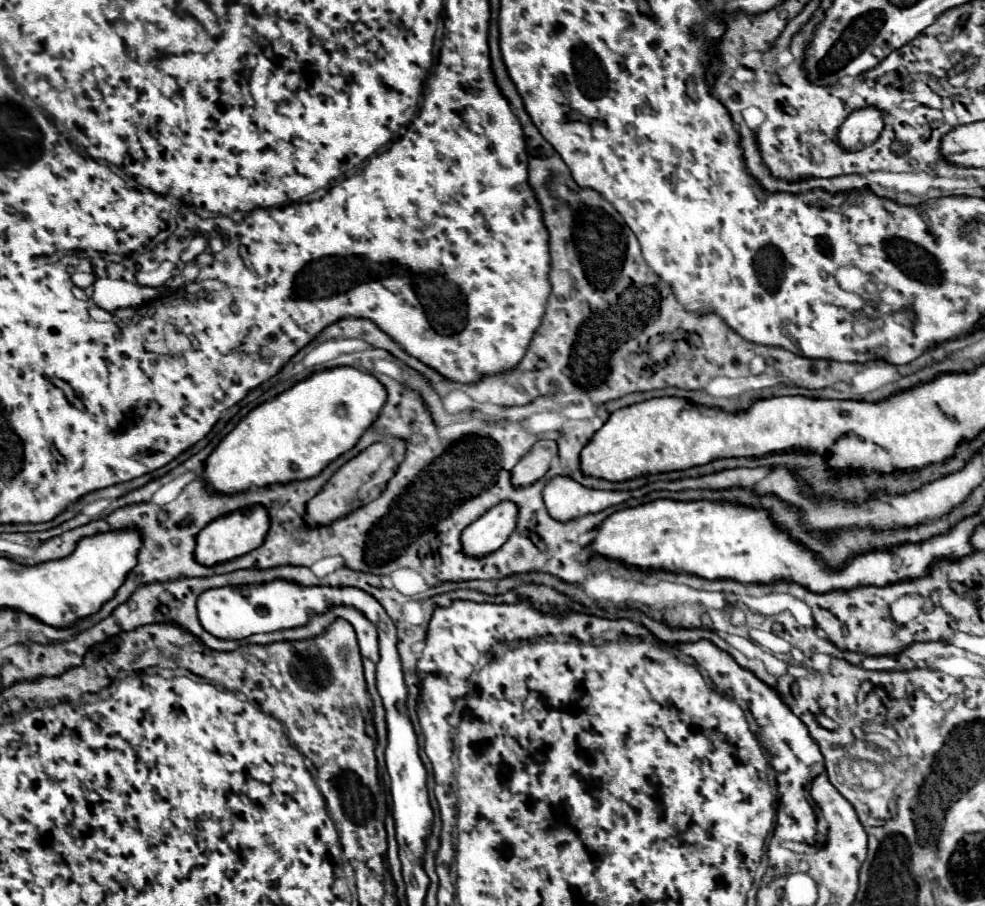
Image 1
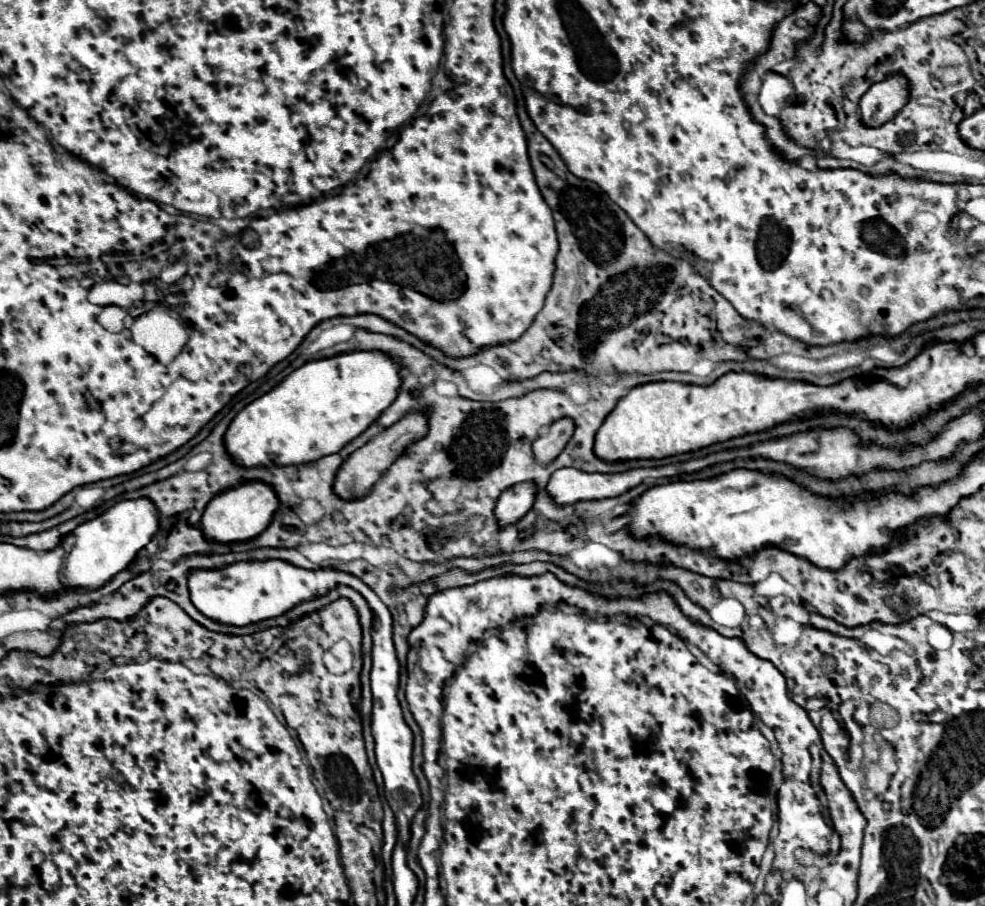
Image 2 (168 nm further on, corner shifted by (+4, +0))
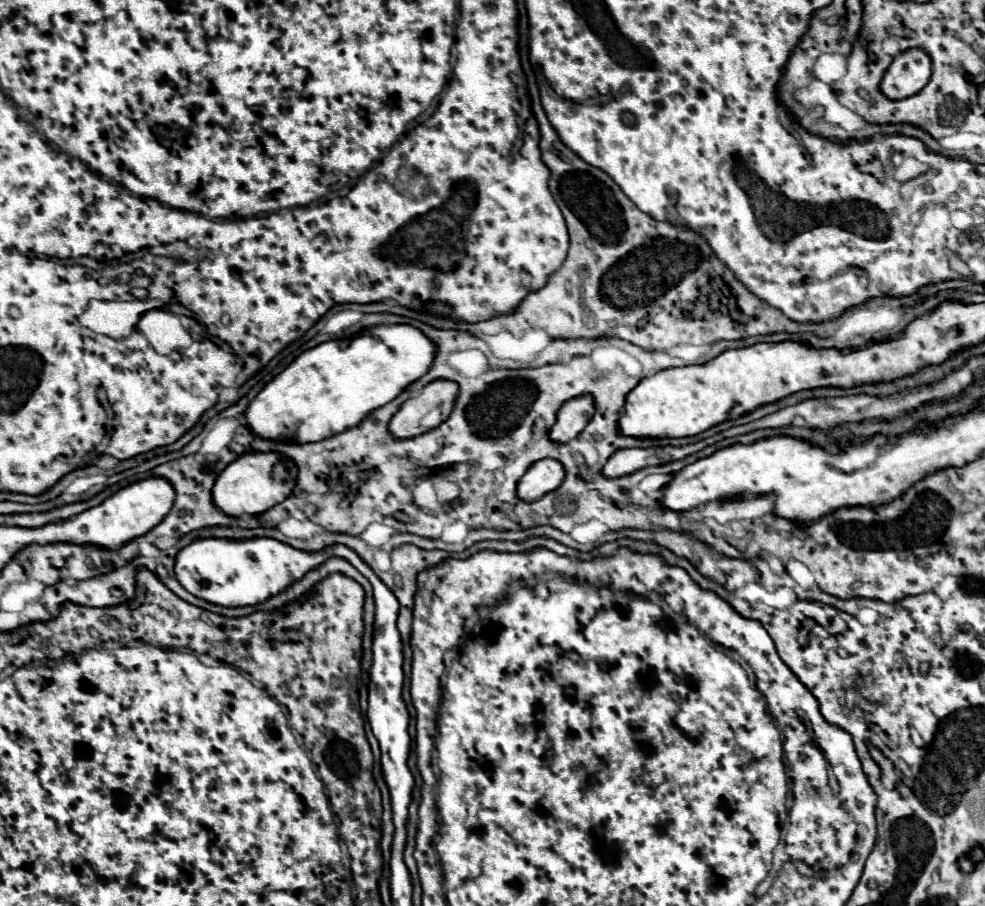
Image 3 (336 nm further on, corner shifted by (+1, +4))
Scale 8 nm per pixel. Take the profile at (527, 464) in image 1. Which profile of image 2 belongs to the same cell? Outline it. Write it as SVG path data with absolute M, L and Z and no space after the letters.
M558 419L556 423L552 423L546 429L546 433L542 433L532 445L536 459L544 461L544 463L554 461L566 447L566 443L570 441L572 433L574 433L572 419Z

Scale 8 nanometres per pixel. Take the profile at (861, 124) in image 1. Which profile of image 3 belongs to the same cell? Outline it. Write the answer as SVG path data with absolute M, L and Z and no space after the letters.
M919 49L903 51L893 59L881 79L881 93L891 101L901 101L917 95L931 77L931 59Z

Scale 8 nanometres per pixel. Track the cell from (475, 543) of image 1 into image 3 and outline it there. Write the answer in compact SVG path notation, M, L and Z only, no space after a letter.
M541 459L529 467L529 471L517 483L517 497L525 503L539 501L545 493L559 487L563 481L563 467L555 459Z

